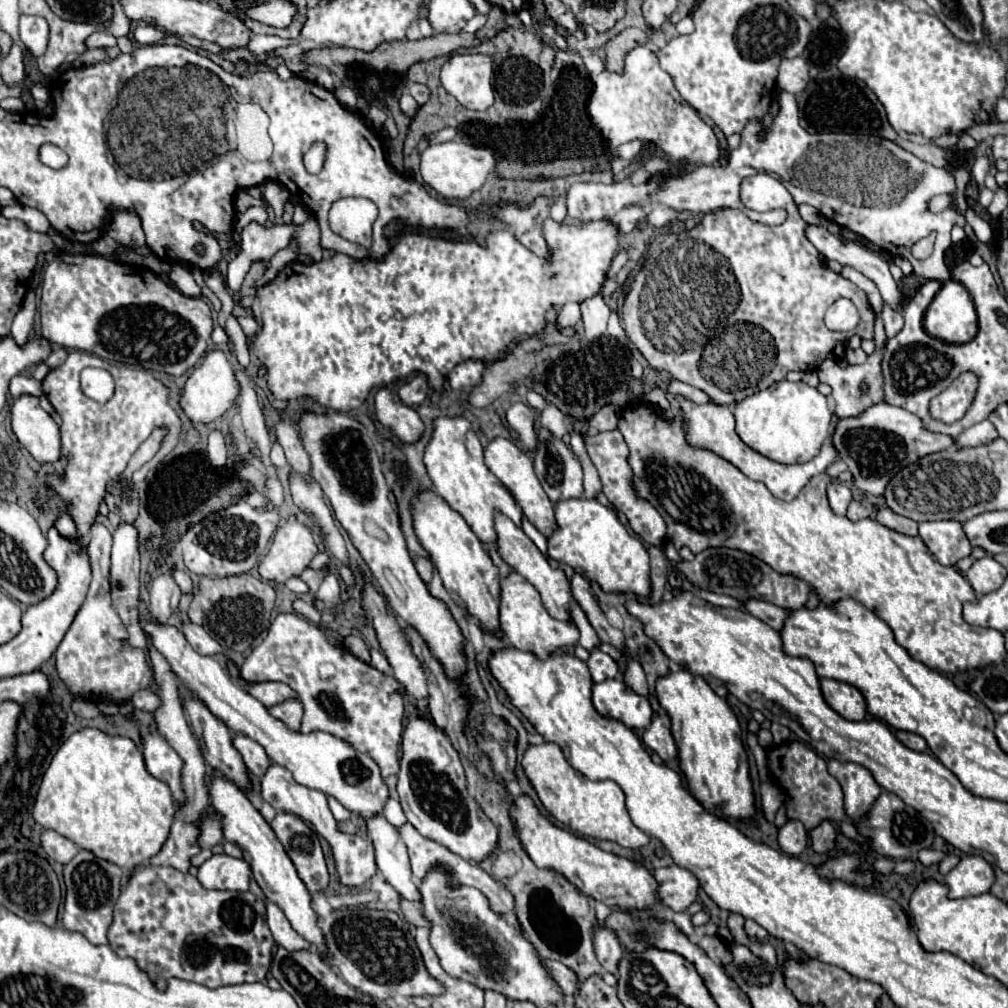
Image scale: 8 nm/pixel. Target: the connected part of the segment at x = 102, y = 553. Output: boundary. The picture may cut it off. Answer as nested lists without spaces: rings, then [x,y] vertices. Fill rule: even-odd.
[[[95,522],[91,528],[91,542],[89,542],[89,560],[93,570],[93,580],[87,592],[87,598],[77,612],[73,624],[69,626],[65,638],[61,640],[55,658],[57,658],[57,672],[61,680],[71,688],[73,696],[81,696],[87,700],[95,700],[101,690],[111,694],[119,704],[125,704],[131,692],[145,688],[153,682],[153,672],[145,658],[145,652],[139,648],[121,648],[121,640],[125,638],[123,624],[115,610],[111,608],[109,598],[109,554],[111,554],[111,534],[109,530]]]

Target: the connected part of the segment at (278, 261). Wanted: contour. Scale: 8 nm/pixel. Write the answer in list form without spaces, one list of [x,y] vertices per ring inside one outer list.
[[[291,240],[287,248],[279,250],[279,252],[271,258],[269,268],[265,271],[262,278],[256,282],[256,287],[261,287],[265,283],[273,280],[287,264],[295,262],[295,258],[297,258],[297,240]]]

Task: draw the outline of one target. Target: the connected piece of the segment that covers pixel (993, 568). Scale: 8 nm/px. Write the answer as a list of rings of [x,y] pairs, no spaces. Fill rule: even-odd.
[[[985,556],[985,558],[979,558],[969,568],[965,578],[973,586],[973,590],[979,596],[983,596],[983,594],[995,592],[995,590],[999,590],[1003,586],[1003,580],[1007,578],[1007,570],[999,562],[995,562],[991,556]]]

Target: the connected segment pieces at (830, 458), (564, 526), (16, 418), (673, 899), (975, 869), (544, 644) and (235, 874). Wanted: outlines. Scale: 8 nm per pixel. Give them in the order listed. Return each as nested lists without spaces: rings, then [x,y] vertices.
[[[681,400],[679,402],[679,410],[681,410],[681,418],[683,418],[683,430],[685,430],[685,438],[687,438],[687,444],[695,450],[709,450],[709,452],[715,452],[717,456],[725,458],[727,462],[731,462],[733,466],[737,466],[747,478],[755,480],[755,482],[763,482],[767,486],[767,490],[775,496],[775,498],[781,498],[785,502],[791,502],[799,490],[807,484],[807,480],[815,474],[821,474],[825,472],[825,468],[835,462],[835,448],[833,444],[823,444],[821,452],[809,460],[809,462],[803,462],[803,464],[793,464],[793,466],[787,466],[787,464],[779,464],[779,462],[773,462],[761,454],[757,454],[755,450],[751,450],[747,444],[741,442],[741,438],[735,434],[735,418],[733,418],[733,412],[723,406],[723,404],[715,404],[715,402],[707,402],[707,404],[695,404],[691,400]]]
[[[579,498],[555,504],[555,518],[561,528],[547,540],[551,558],[569,564],[573,570],[595,582],[603,592],[633,594],[641,598],[651,596],[649,554],[643,544],[625,530],[615,512],[597,500]]]
[[[17,396],[11,406],[11,422],[17,440],[31,452],[31,456],[39,464],[51,464],[61,458],[59,428],[41,408],[37,396]]]
[[[667,866],[651,870],[657,882],[657,900],[661,906],[671,908],[673,912],[685,912],[697,898],[699,882],[697,878],[679,866]]]
[[[961,856],[959,864],[943,878],[949,888],[949,898],[967,898],[989,892],[991,880],[995,880],[993,868],[981,856]]]
[[[517,572],[503,580],[501,588],[501,628],[505,638],[521,652],[535,654],[539,660],[549,658],[555,652],[567,652],[579,640],[579,630],[571,620],[557,620],[553,618],[541,604],[541,596],[537,588]]]
[[[213,854],[199,866],[199,882],[205,888],[217,890],[249,890],[251,866],[243,858],[233,858],[229,854]]]

